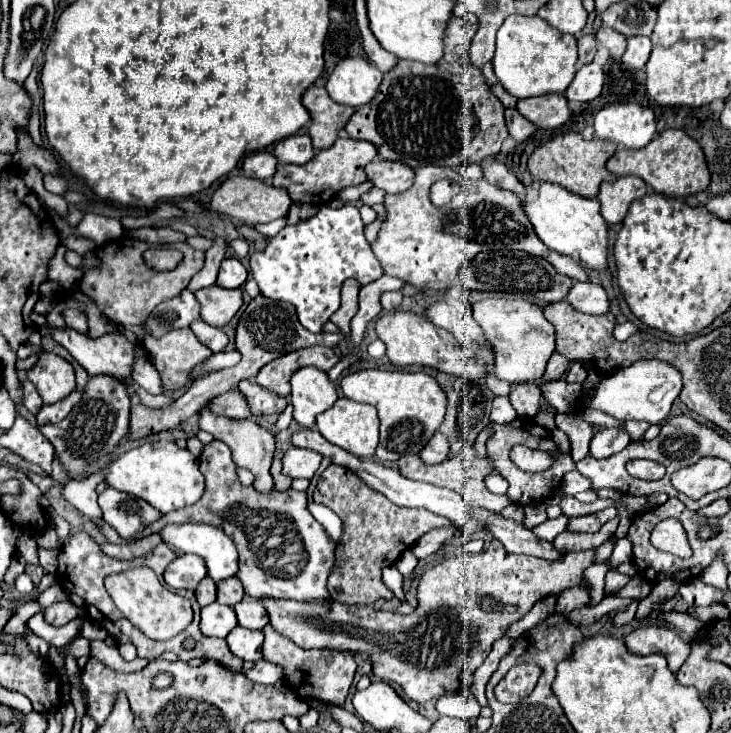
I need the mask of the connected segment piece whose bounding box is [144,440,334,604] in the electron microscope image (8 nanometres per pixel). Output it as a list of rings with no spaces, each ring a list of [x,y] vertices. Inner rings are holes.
[[[220,440],[206,444],[204,452],[200,456],[200,472],[206,478],[204,496],[194,506],[164,514],[158,522],[144,528],[144,536],[158,532],[166,524],[184,524],[184,522],[214,524],[214,526],[222,528],[234,540],[234,544],[238,548],[240,570],[236,576],[244,584],[244,590],[250,598],[330,604],[332,596],[326,588],[326,580],[330,576],[330,568],[334,566],[334,548],[332,548],[330,540],[326,538],[324,528],[310,514],[306,494],[290,488],[288,492],[276,490],[276,492],[264,496],[264,494],[256,492],[252,486],[240,484],[240,480],[236,476],[236,464],[232,462],[232,456],[230,456],[230,448]],[[254,526],[270,528],[272,534],[288,534],[288,530],[292,526],[292,536],[288,536],[276,550],[266,550],[264,546],[258,548],[254,544],[254,536],[252,536]],[[284,554],[298,554],[296,566],[300,572],[296,572],[296,576],[294,576],[294,572],[284,570],[284,566],[280,564],[280,556],[284,556]]]

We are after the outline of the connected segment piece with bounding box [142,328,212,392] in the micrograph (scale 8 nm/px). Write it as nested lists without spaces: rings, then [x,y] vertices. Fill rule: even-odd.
[[[190,328],[172,330],[158,340],[146,336],[142,346],[148,348],[150,360],[158,368],[166,392],[182,388],[188,382],[190,370],[212,354],[210,348],[196,340]]]

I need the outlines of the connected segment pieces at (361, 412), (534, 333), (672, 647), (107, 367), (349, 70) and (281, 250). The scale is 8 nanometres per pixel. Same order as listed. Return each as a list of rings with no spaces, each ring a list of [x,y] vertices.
[[[340,398],[330,410],[322,412],[316,418],[316,428],[318,432],[334,446],[340,446],[344,450],[348,450],[350,454],[358,456],[358,458],[372,458],[378,446],[378,412],[374,406],[370,404],[360,404],[360,402],[352,402],[348,398]]]
[[[522,295],[515,298],[484,298],[472,304],[474,320],[480,324],[486,340],[496,350],[494,374],[510,384],[540,380],[546,369],[546,362],[556,350],[554,326],[544,318],[542,308]]]
[[[644,626],[632,630],[626,638],[626,648],[638,656],[662,654],[668,660],[670,670],[676,674],[690,654],[690,646],[674,632],[658,626]]]
[[[60,328],[52,332],[52,338],[62,344],[72,358],[90,374],[90,376],[98,376],[98,374],[106,374],[106,376],[114,376],[116,380],[124,382],[128,386],[128,382],[132,380],[132,370],[134,370],[134,352],[132,352],[132,344],[120,334],[120,332],[112,332],[106,334],[102,338],[96,340],[88,340],[84,334],[72,330],[72,328]]]
[[[348,56],[340,60],[334,72],[328,76],[326,90],[334,102],[356,108],[368,104],[374,98],[380,82],[382,72],[374,68],[374,64],[360,56]]]
[[[344,204],[338,210],[322,206],[314,216],[298,224],[288,224],[268,240],[264,252],[250,256],[252,276],[260,292],[270,300],[294,304],[300,324],[318,334],[340,308],[340,288],[346,278],[356,278],[364,286],[384,274],[362,230],[360,212],[352,204]]]

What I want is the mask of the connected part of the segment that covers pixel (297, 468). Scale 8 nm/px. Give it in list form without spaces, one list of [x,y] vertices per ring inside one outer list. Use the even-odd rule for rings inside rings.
[[[292,446],[290,450],[286,450],[282,462],[284,462],[282,474],[290,476],[290,478],[312,480],[314,472],[318,470],[318,466],[322,462],[322,456],[318,452],[314,452],[314,450]]]

